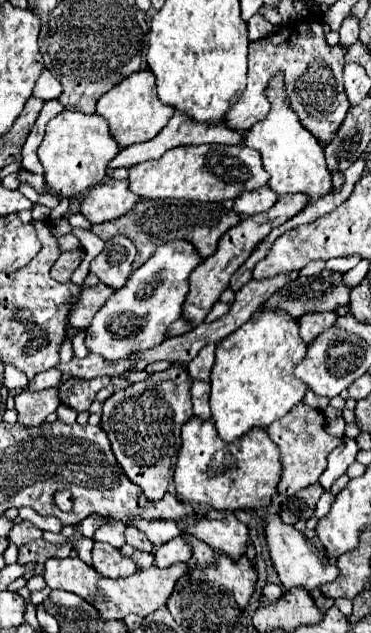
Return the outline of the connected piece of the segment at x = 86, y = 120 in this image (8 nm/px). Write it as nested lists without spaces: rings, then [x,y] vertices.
[[[63,110],[47,124],[45,138],[39,146],[39,160],[45,168],[45,180],[51,192],[75,198],[107,178],[107,166],[117,156],[119,144],[109,134],[107,122],[99,116]]]

